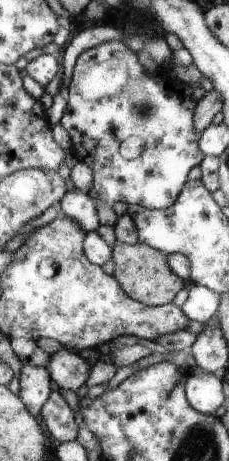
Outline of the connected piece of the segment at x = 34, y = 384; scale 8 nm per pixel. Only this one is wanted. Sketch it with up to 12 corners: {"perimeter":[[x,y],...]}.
{"perimeter":[[23,365],[19,397],[34,416],[54,383],[48,369]]}

